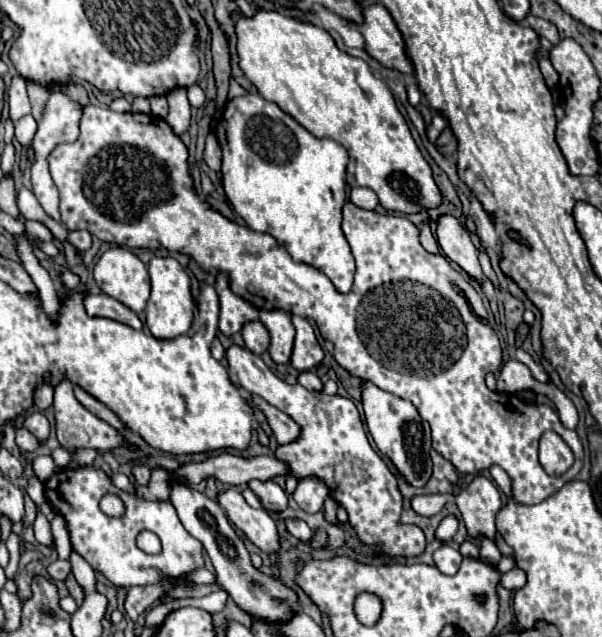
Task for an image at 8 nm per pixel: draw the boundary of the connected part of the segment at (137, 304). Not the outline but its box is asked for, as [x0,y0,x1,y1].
[94,249,150,313]

